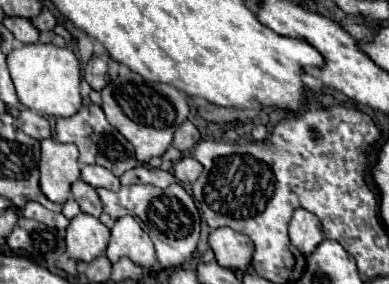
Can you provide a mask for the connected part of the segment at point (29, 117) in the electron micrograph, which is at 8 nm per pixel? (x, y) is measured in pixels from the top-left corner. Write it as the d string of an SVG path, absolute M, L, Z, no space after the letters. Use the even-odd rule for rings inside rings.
M21 109L21 113L19 113L19 125L33 139L51 137L49 121L43 115L39 115L39 113L31 111L31 109Z

